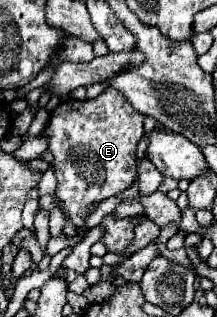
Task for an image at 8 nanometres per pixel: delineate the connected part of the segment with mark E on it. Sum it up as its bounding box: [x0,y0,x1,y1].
[45,87,145,229]

